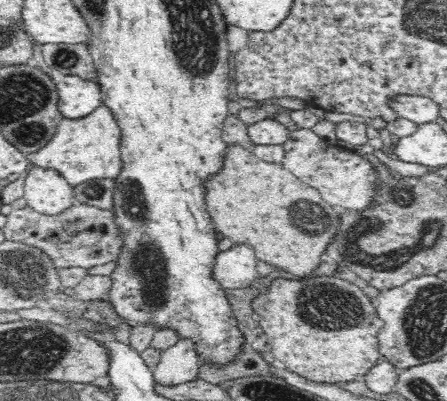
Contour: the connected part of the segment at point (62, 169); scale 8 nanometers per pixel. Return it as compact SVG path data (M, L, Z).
M101 104L93 113L79 120L62 118L52 138L40 150L26 154L26 156L34 166L59 172L72 186L91 180L114 180L122 168L121 134L111 110Z

